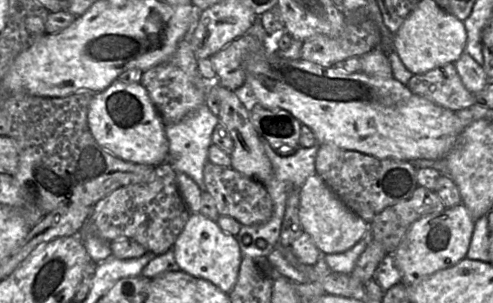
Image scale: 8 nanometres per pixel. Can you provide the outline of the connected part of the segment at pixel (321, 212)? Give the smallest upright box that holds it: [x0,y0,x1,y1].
[299,174,369,254]

